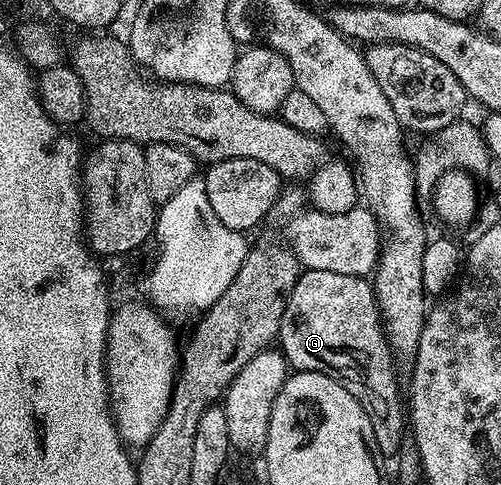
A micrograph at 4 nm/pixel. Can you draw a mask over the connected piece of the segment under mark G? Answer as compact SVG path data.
M304 269L298 283L294 283L294 291L290 291L290 299L282 315L278 348L293 370L325 373L327 377L335 377L349 386L374 427L379 456L387 459L399 454L400 446L406 441L406 409L400 406L400 389L396 386L398 361L384 333L384 323L380 319L380 307L371 280L354 275L338 275L334 271Z

